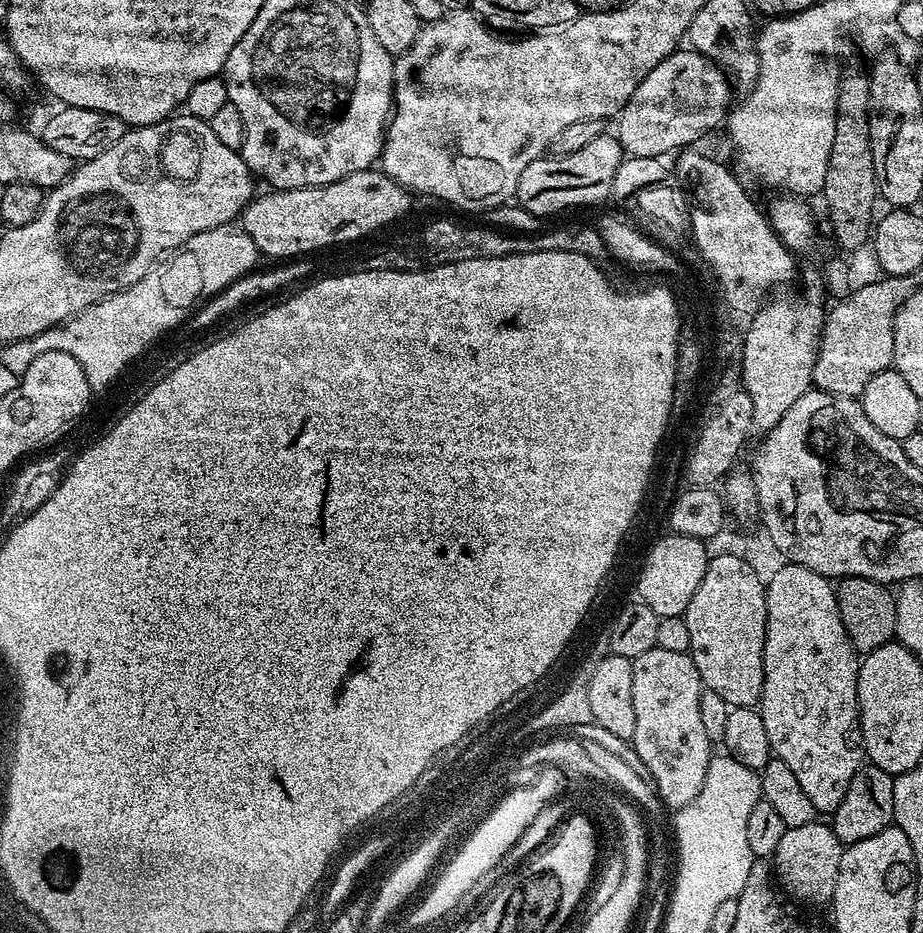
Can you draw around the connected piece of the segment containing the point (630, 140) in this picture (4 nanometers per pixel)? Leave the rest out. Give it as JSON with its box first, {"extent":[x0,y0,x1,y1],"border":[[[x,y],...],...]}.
{"extent":[616,48,732,158],"border":[[[680,48],[662,60],[636,87],[618,114],[616,137],[625,153],[631,157],[660,158],[664,154],[691,147],[702,136],[727,119],[732,106],[732,87],[725,71],[693,48]]]}

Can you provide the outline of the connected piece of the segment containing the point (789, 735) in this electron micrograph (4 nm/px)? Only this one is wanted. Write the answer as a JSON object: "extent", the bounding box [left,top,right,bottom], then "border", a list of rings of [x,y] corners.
{"extent":[758,562,866,814],"border":[[[784,562],[781,565],[781,568],[772,577],[767,577],[764,590],[764,597],[766,598],[764,685],[760,691],[758,711],[762,718],[762,723],[766,726],[766,738],[770,738],[773,757],[786,762],[786,766],[790,766],[790,771],[794,773],[794,778],[798,778],[802,791],[810,797],[810,802],[814,802],[817,813],[824,814],[825,812],[825,814],[831,814],[836,811],[838,802],[842,802],[842,798],[846,798],[846,786],[850,786],[850,778],[854,778],[854,774],[866,760],[864,743],[860,733],[860,707],[858,706],[858,670],[860,669],[861,657],[846,634],[846,626],[842,626],[842,618],[838,614],[838,602],[836,601],[836,590],[833,581],[829,577],[818,574],[801,564]]]}

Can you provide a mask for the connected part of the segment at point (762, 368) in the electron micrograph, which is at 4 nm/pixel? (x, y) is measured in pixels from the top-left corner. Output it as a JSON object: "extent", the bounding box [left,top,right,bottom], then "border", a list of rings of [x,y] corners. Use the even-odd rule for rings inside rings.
{"extent":[741,283,826,434],"border":[[[819,283],[808,284],[801,292],[792,292],[789,296],[780,296],[776,301],[760,305],[755,315],[747,322],[748,329],[743,329],[744,349],[741,360],[741,385],[746,394],[750,394],[750,402],[754,402],[754,418],[752,431],[756,434],[767,434],[778,422],[782,422],[782,414],[802,398],[813,387],[812,375],[814,362],[820,349],[820,331],[824,328],[826,293]]]}

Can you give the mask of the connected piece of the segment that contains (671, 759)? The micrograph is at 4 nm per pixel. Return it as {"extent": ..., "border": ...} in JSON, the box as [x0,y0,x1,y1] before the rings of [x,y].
{"extent":[630,648,714,810],"border":[[[651,648],[646,650],[646,654],[638,654],[638,658],[632,661],[632,669],[634,670],[634,734],[630,743],[635,746],[638,758],[642,758],[642,762],[646,766],[648,776],[654,785],[655,795],[665,800],[672,807],[672,810],[685,808],[689,802],[698,794],[698,790],[702,790],[702,782],[706,778],[706,766],[712,760],[714,755],[713,741],[709,740],[705,728],[702,727],[702,717],[698,711],[698,698],[700,697],[701,682],[698,670],[694,666],[691,655],[688,652],[679,652],[678,650],[662,650],[661,648]]]}

